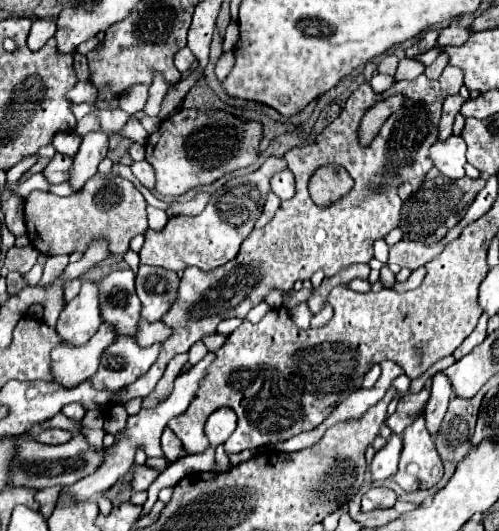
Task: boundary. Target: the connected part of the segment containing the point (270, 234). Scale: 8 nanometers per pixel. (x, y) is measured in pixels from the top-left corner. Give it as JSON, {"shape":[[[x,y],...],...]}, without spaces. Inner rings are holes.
{"shape":[[[447,65],[437,81],[429,81],[425,75],[419,75],[413,81],[395,81],[393,87],[383,93],[375,93],[369,83],[363,83],[357,91],[353,91],[341,115],[317,135],[315,143],[285,153],[285,161],[289,163],[289,169],[293,171],[297,183],[295,197],[289,201],[281,201],[275,217],[265,227],[255,229],[241,243],[237,257],[229,263],[209,273],[203,273],[197,267],[187,267],[183,271],[177,289],[177,301],[173,301],[169,313],[161,317],[161,321],[173,329],[171,337],[161,343],[161,353],[151,365],[149,373],[133,381],[133,385],[123,387],[121,393],[115,395],[113,403],[125,405],[133,397],[147,397],[155,389],[167,363],[175,355],[187,353],[191,345],[197,343],[201,337],[215,333],[217,325],[223,319],[245,317],[249,309],[261,303],[265,295],[275,287],[289,291],[293,289],[293,283],[297,279],[311,279],[311,275],[319,269],[323,269],[325,275],[331,277],[353,263],[369,263],[373,259],[375,239],[385,237],[399,225],[403,203],[397,195],[397,187],[413,179],[423,181],[427,171],[433,167],[429,159],[429,147],[437,141],[437,125],[443,99],[459,93],[461,87],[461,69]],[[395,93],[407,95],[405,105],[385,121],[379,135],[369,147],[361,147],[357,143],[357,125],[363,113],[373,107],[377,99],[387,99]],[[327,163],[345,167],[351,173],[355,187],[335,205],[321,209],[311,201],[307,183],[311,175]]]}

